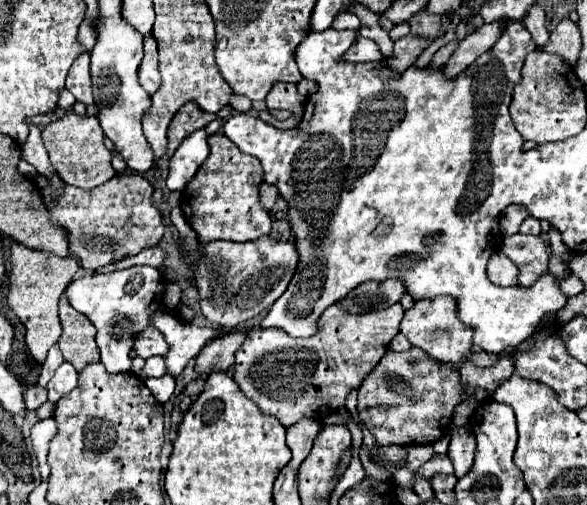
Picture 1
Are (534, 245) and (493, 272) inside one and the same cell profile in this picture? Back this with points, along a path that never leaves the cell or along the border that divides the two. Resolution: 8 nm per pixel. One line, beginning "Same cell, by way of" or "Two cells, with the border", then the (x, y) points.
Two cells, with the border (501, 249), (519, 268), (518, 285)

